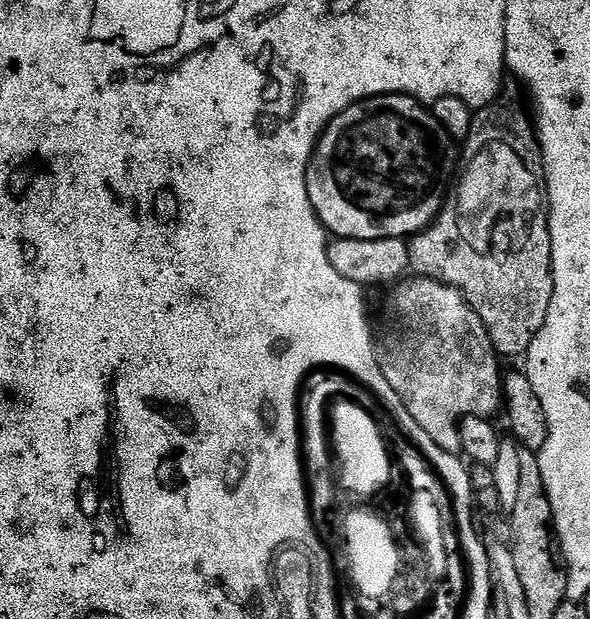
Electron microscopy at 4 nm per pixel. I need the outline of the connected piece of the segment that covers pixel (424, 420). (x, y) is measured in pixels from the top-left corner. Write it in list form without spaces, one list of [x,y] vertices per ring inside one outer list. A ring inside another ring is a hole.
[[[414,276],[413,281],[409,280],[402,280],[396,286],[398,289],[389,301],[385,330],[379,333],[379,364],[383,379],[391,383],[391,391],[399,395],[403,407],[407,407],[407,415],[427,431],[431,443],[447,453],[460,454],[462,421],[467,417],[493,419],[502,408],[502,362],[487,335],[487,327],[483,327],[479,315],[475,315],[460,291],[426,277]]]

